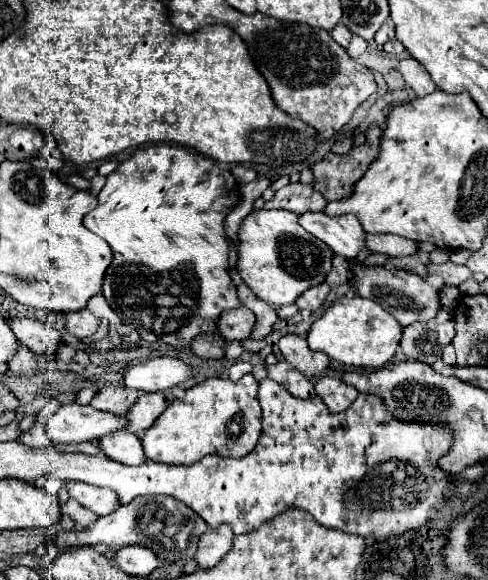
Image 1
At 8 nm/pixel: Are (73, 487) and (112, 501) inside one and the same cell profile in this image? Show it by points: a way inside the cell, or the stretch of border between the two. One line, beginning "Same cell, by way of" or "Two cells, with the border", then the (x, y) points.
Same cell, by way of (93, 492)

